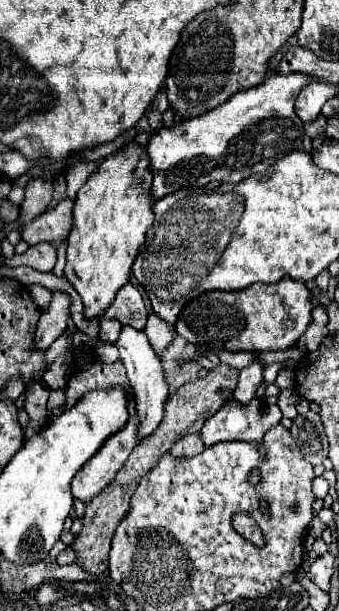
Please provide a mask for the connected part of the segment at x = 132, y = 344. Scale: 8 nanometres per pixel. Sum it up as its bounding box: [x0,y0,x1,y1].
[117,326,167,442]

